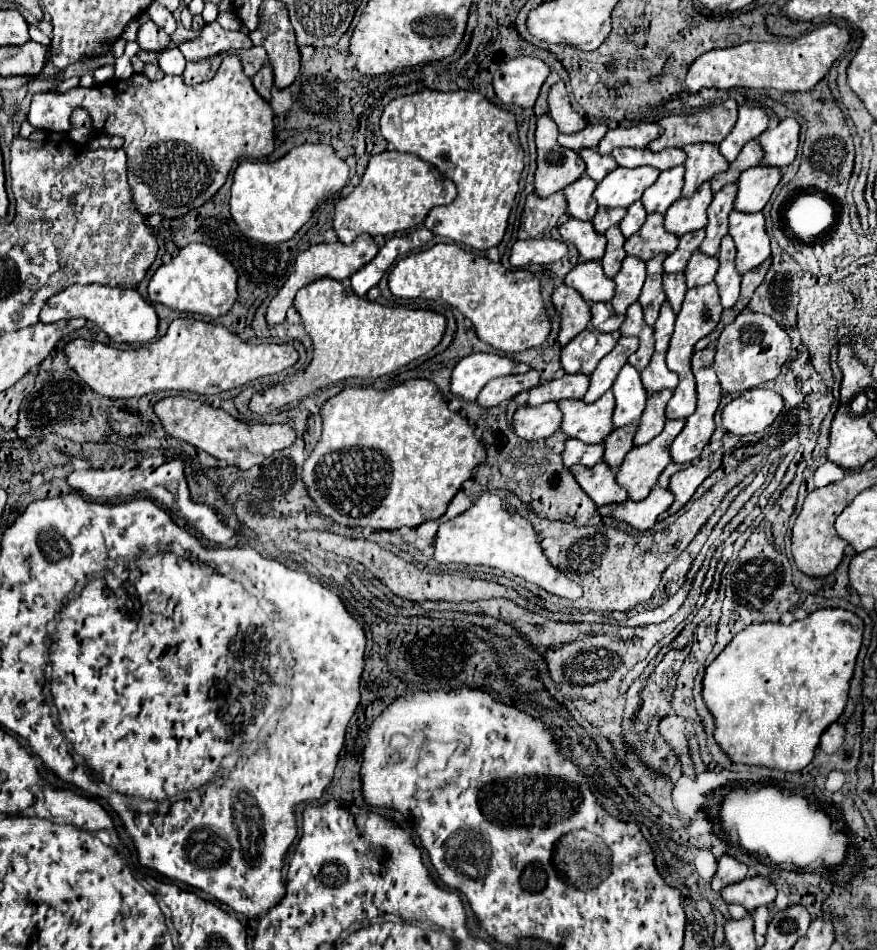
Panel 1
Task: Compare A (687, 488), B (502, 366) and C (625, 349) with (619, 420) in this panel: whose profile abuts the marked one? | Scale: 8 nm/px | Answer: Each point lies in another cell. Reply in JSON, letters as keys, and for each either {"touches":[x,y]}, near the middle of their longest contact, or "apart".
{"A":"apart","B":"apart","C":{"touches":[618,374]}}

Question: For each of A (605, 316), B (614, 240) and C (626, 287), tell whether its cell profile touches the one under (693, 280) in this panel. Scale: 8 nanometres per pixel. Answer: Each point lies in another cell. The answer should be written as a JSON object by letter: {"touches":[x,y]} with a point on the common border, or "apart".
{"A":"apart","B":"apart","C":"apart"}

